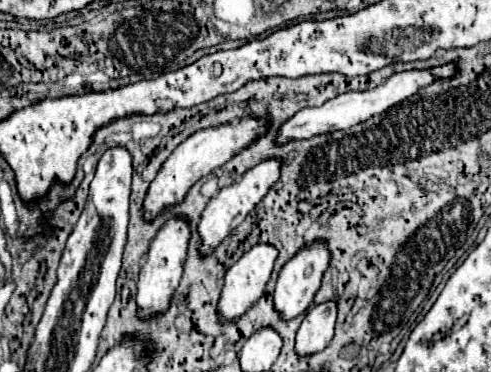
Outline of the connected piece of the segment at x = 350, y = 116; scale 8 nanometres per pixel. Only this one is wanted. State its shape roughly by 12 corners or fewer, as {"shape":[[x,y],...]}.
{"shape":[[455,65],[395,73],[369,91],[305,107],[275,143],[349,129],[409,99]]}

